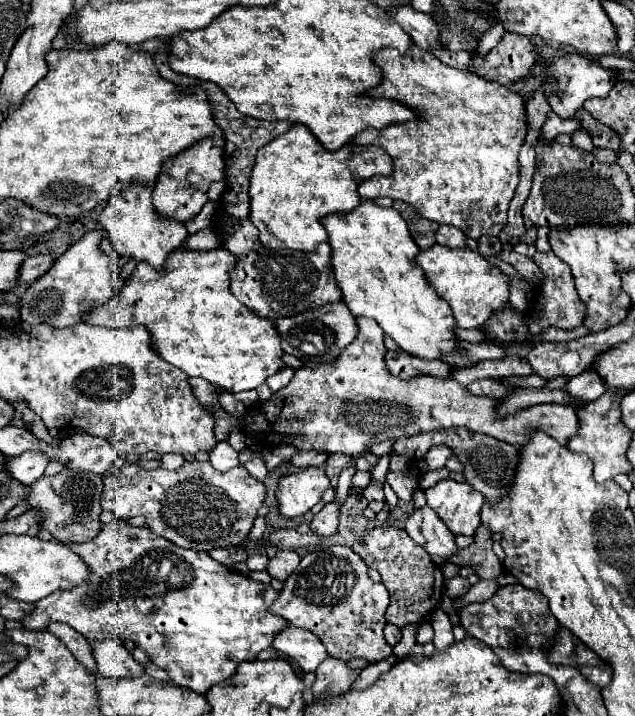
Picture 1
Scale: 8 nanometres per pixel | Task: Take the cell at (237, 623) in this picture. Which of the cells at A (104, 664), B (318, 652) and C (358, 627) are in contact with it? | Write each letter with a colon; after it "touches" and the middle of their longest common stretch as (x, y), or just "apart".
A: touches (107, 639)
B: touches (277, 633)
C: touches (273, 613)

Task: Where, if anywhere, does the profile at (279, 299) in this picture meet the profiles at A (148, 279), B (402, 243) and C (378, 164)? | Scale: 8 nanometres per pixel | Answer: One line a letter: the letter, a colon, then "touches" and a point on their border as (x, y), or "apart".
A: touches (234, 294)
B: touches (332, 271)
C: touches (281, 248)

